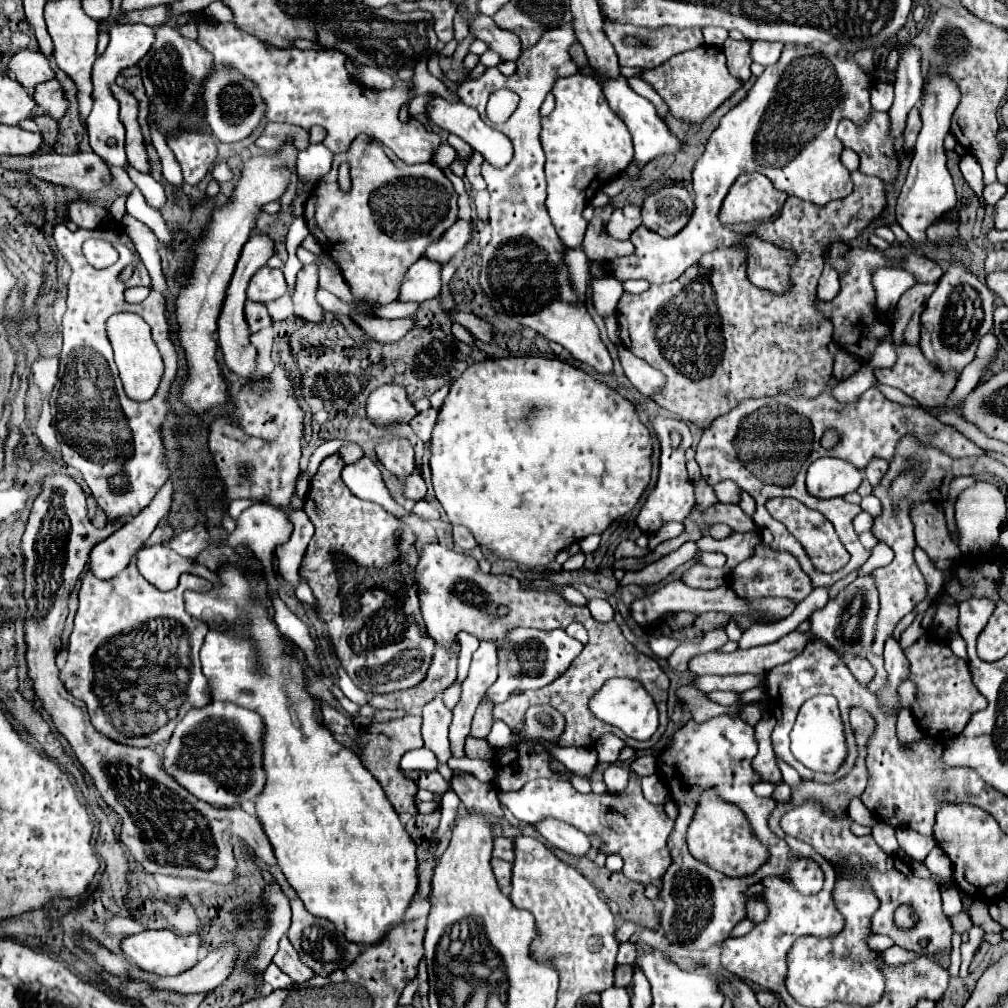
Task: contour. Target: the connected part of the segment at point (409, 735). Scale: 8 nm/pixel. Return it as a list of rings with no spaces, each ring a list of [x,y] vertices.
[[[407,714],[401,720],[391,720],[391,722],[381,722],[381,724],[375,722],[375,724],[367,726],[367,728],[361,728],[359,740],[361,740],[361,750],[363,750],[363,764],[379,780],[379,784],[381,784],[387,798],[391,800],[393,808],[397,812],[415,814],[417,812],[415,794],[418,788],[400,772],[399,760],[407,750],[423,746],[423,740],[421,740],[421,716],[419,714]]]

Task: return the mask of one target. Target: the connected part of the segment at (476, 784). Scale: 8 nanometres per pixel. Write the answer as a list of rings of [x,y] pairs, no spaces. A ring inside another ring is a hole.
[[[473,774],[451,776],[451,790],[461,798],[467,810],[485,812],[503,818],[503,810],[499,806],[499,798],[495,790],[489,784],[477,780]]]

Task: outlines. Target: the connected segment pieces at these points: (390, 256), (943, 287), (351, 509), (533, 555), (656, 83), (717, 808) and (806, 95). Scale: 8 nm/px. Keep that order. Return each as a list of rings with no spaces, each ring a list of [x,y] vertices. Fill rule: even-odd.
[[[361,134],[357,140],[353,140],[347,152],[335,154],[331,172],[319,180],[305,202],[305,220],[323,252],[339,266],[351,294],[363,302],[389,304],[397,300],[399,286],[409,266],[425,254],[425,248],[431,242],[439,240],[455,224],[457,192],[437,164],[405,164],[377,140]],[[341,162],[349,162],[349,174],[353,182],[349,192],[341,192],[337,184],[337,170]]]
[[[955,262],[941,276],[935,292],[931,294],[931,298],[927,302],[927,308],[921,316],[921,342],[919,344],[921,344],[921,350],[927,360],[931,360],[933,364],[937,364],[943,370],[955,368],[957,372],[961,372],[975,358],[979,340],[983,338],[983,334],[987,334],[991,330],[991,326],[993,326],[993,292],[975,274],[967,272],[967,268],[963,264]]]
[[[339,454],[327,456],[311,478],[305,496],[305,514],[315,526],[313,540],[303,556],[299,576],[305,578],[317,600],[319,618],[327,624],[327,632],[335,654],[349,678],[367,694],[389,694],[417,686],[429,668],[433,656],[433,640],[425,632],[425,622],[419,608],[419,586],[413,578],[419,562],[415,534],[397,516],[389,514],[375,502],[357,498],[341,480],[345,462]]]
[[[507,356],[507,358],[487,358],[483,362],[471,364],[457,380],[451,384],[449,394],[443,402],[443,408],[437,416],[433,436],[431,436],[431,474],[435,496],[441,502],[443,510],[451,524],[465,526],[477,540],[481,548],[491,550],[499,558],[513,560],[523,566],[547,566],[555,560],[557,552],[571,546],[573,542],[583,540],[589,534],[603,534],[611,522],[625,516],[635,508],[641,494],[649,486],[651,468],[653,468],[653,440],[645,424],[639,422],[639,414],[627,398],[611,390],[605,382],[599,382],[591,374],[559,360],[545,356]]]
[[[701,46],[677,54],[659,68],[645,70],[645,76],[641,78],[647,80],[661,94],[671,114],[687,124],[703,124],[713,110],[717,110],[735,90],[743,86],[741,80],[729,74],[725,66],[725,54],[721,52],[721,48],[713,48],[713,46]]]
[[[713,794],[701,796],[695,818],[687,832],[687,844],[689,844],[689,852],[697,860],[729,876],[753,874],[757,866],[765,862],[765,854],[767,854],[765,846],[755,840],[745,814],[727,802],[717,800],[717,796]]]
[[[785,48],[779,62],[767,66],[757,78],[747,98],[721,118],[705,144],[703,156],[695,162],[695,212],[689,224],[673,238],[661,238],[645,226],[639,226],[631,234],[635,254],[613,260],[613,274],[623,282],[635,278],[645,278],[651,284],[673,282],[713,248],[743,246],[747,250],[747,278],[761,290],[775,294],[787,292],[791,288],[789,274],[797,262],[797,254],[765,242],[755,234],[737,234],[723,226],[719,220],[721,202],[739,174],[755,170],[765,174],[777,190],[817,206],[849,196],[853,182],[849,170],[839,160],[843,144],[839,144],[835,128],[841,118],[857,122],[869,116],[871,86],[873,78],[851,58],[815,54],[811,48]]]

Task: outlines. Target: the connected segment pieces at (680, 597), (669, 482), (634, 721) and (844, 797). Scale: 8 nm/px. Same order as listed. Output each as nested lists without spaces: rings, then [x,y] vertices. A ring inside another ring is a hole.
[[[673,580],[673,582],[665,584],[663,588],[659,588],[655,594],[645,596],[641,600],[635,600],[631,604],[631,618],[639,626],[645,626],[645,624],[651,624],[657,616],[661,616],[665,612],[677,612],[677,610],[689,610],[689,612],[697,612],[697,614],[703,614],[709,610],[721,610],[727,614],[749,612],[749,608],[745,608],[745,604],[737,604],[737,596],[733,596],[733,590],[729,586],[719,586],[713,590],[699,590],[699,588],[689,588],[681,580]]]
[[[651,416],[649,424],[653,426],[653,430],[657,432],[659,440],[661,440],[661,470],[659,470],[659,480],[655,490],[649,494],[647,502],[643,504],[639,518],[637,518],[637,526],[649,534],[657,532],[663,524],[667,522],[683,522],[687,518],[687,514],[691,512],[691,508],[695,506],[695,496],[693,496],[693,486],[691,480],[687,476],[687,468],[685,468],[685,450],[691,446],[691,432],[689,426],[683,420],[677,418],[661,418],[661,416]],[[677,430],[679,434],[683,434],[683,448],[673,448],[671,446],[671,432]]]
[[[609,678],[601,686],[601,690],[597,690],[591,696],[589,710],[597,720],[623,730],[627,736],[635,740],[649,740],[655,734],[657,724],[659,724],[657,706],[653,698],[647,694],[647,690],[643,688],[639,680],[631,680],[631,678]]]
[[[857,756],[853,770],[827,784],[827,782],[815,782],[815,780],[801,780],[801,784],[797,788],[791,788],[791,800],[783,802],[785,808],[793,808],[793,804],[801,804],[801,800],[805,800],[805,796],[817,796],[821,800],[825,800],[825,804],[829,804],[829,808],[837,808],[837,812],[843,812],[843,808],[849,806],[849,800],[853,796],[861,796],[867,784],[867,772],[865,772],[865,760],[861,760]]]

